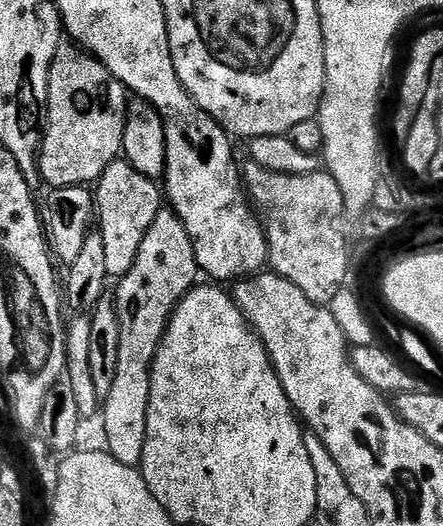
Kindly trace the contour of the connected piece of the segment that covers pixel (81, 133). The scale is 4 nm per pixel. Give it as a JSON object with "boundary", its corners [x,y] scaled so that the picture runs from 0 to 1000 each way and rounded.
{"boundary":[[[149,78],[126,93],[108,139],[99,255],[81,319],[106,357],[219,350],[235,321],[275,295],[289,202],[282,184],[251,135],[183,87]]]}

